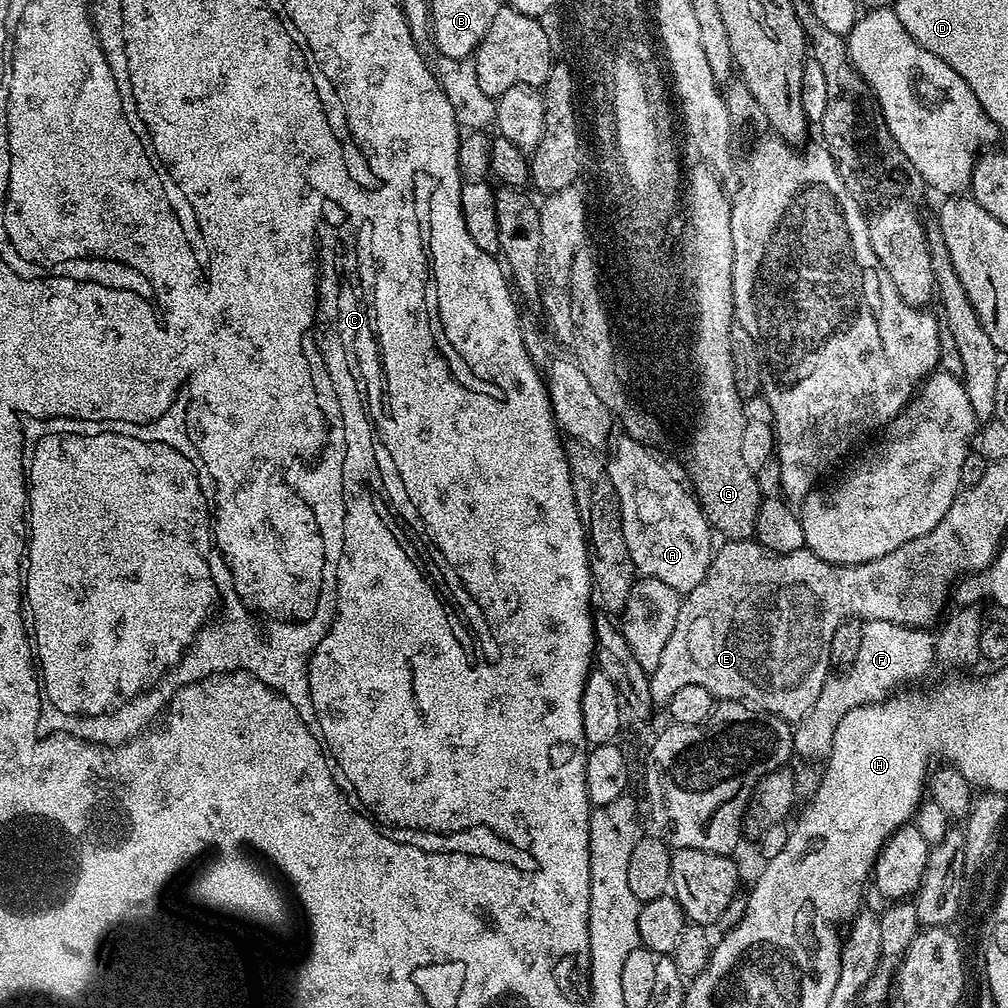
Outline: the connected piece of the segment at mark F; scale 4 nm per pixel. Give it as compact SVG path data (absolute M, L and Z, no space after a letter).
M869 620L867 623L864 624L864 633L862 634L862 646L858 649L858 658L854 658L854 662L848 668L843 669L839 674L832 674L829 675L828 681L822 686L822 694L818 694L818 702L814 702L814 706L812 709L806 713L806 715L798 721L795 725L793 734L792 734L792 751L795 753L797 757L801 756L804 760L820 760L819 762L827 761L828 755L830 754L830 746L834 742L834 730L838 730L838 722L842 722L842 718L846 718L846 714L850 714L850 710L854 710L855 708L865 708L867 704L877 704L879 700L887 700L889 696L893 695L897 690L903 689L905 686L903 684L908 684L911 680L920 680L923 678L924 675L928 672L928 667L933 667L934 661L936 659L936 641L934 639L933 633L931 631L922 629L922 628L907 628L906 626L902 626L901 624L895 624L894 622L882 622L881 620Z

